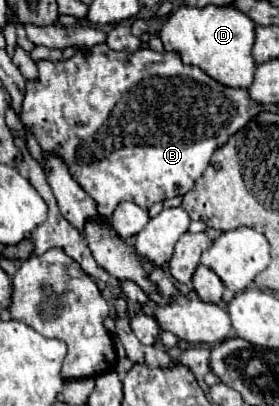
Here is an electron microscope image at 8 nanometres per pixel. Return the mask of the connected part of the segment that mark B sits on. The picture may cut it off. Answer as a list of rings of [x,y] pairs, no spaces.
[[[103,43],[103,45],[93,47],[93,51],[89,51],[89,53],[77,51],[71,59],[65,59],[65,61],[57,61],[57,63],[39,61],[37,67],[39,67],[39,79],[37,81],[27,81],[27,93],[25,93],[25,99],[23,99],[21,121],[35,135],[35,139],[39,141],[39,145],[45,151],[51,151],[55,155],[59,153],[65,159],[69,171],[73,173],[77,183],[85,189],[85,193],[89,197],[93,197],[93,201],[97,203],[97,211],[107,219],[111,217],[111,213],[113,213],[113,209],[117,207],[119,201],[133,201],[133,203],[137,203],[145,209],[149,209],[153,203],[165,201],[169,197],[177,197],[177,195],[183,197],[193,187],[193,183],[201,177],[205,167],[209,165],[209,159],[211,159],[213,151],[217,147],[225,145],[227,139],[233,133],[237,133],[241,127],[245,127],[245,123],[253,115],[259,113],[259,103],[255,103],[247,95],[247,89],[233,89],[233,87],[225,87],[225,85],[217,83],[215,79],[205,75],[199,67],[183,65],[177,53],[157,53],[157,51],[151,51],[151,49],[139,49],[135,53],[125,53],[125,51],[117,53],[117,51],[109,49]]]

